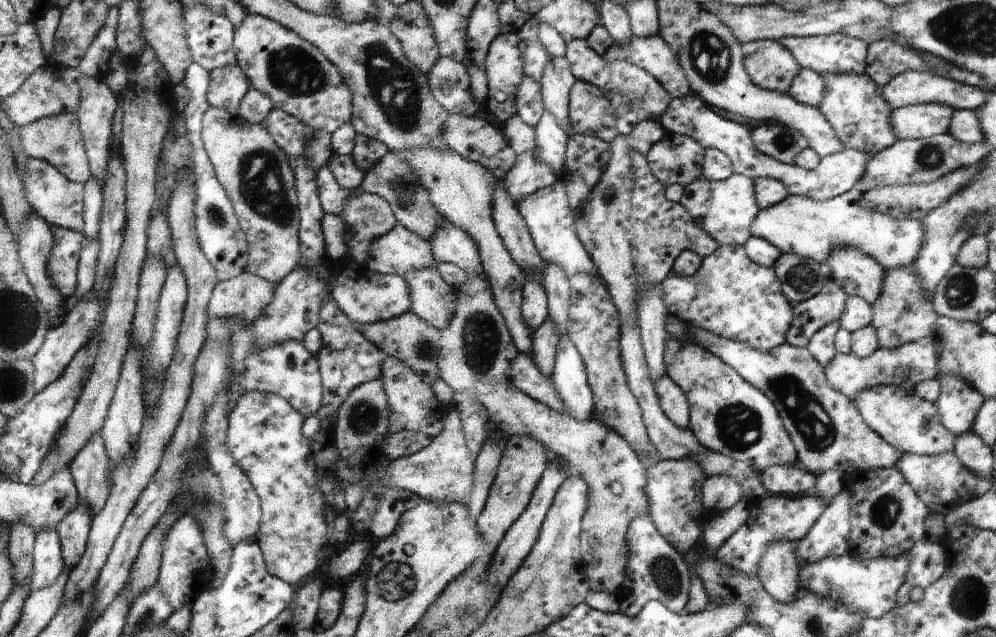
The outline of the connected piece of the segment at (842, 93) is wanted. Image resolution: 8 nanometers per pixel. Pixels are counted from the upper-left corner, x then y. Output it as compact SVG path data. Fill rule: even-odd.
M865 72L824 73L825 89L819 104L820 112L830 122L831 127L846 149L858 149L873 155L897 142L889 121L891 108L880 95L881 87Z

